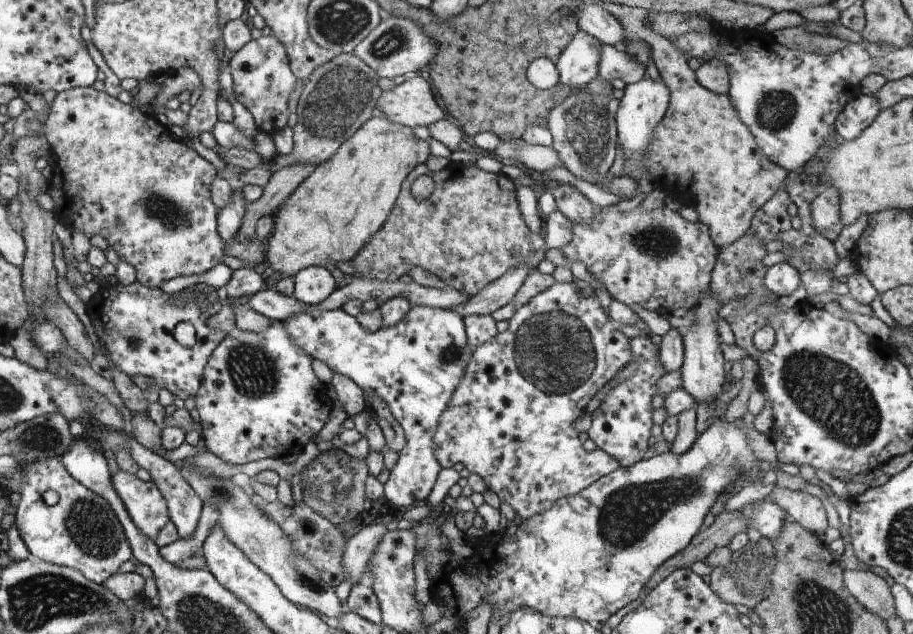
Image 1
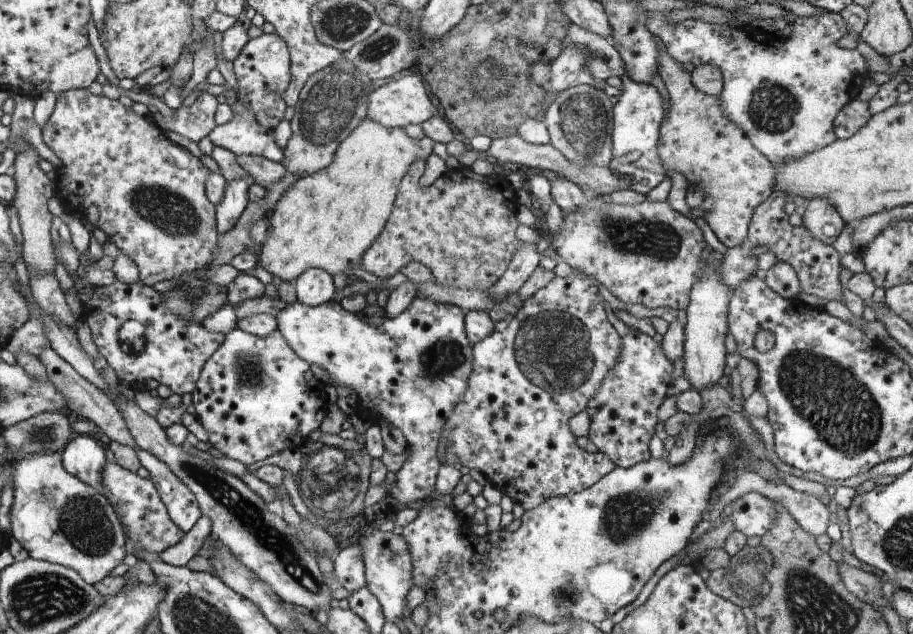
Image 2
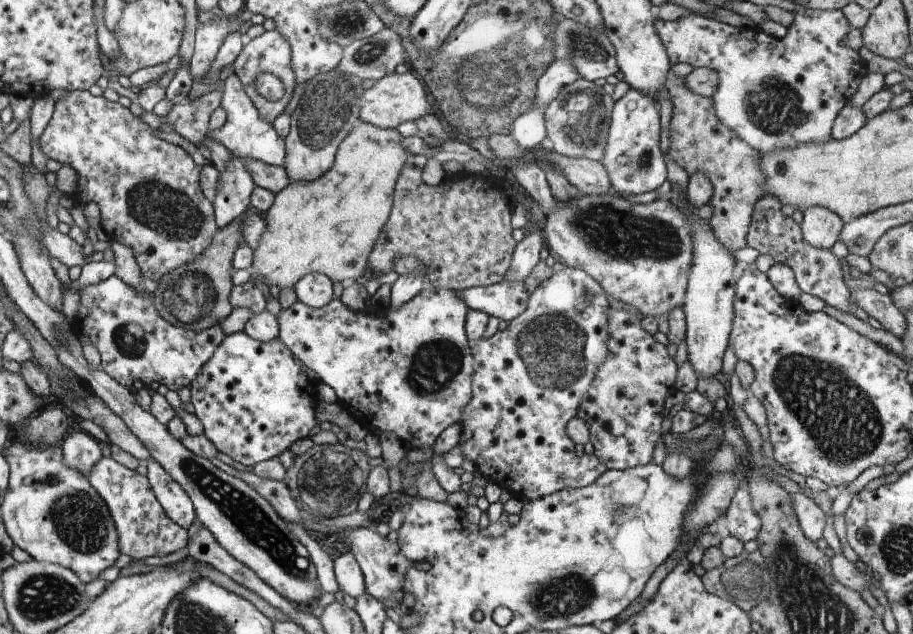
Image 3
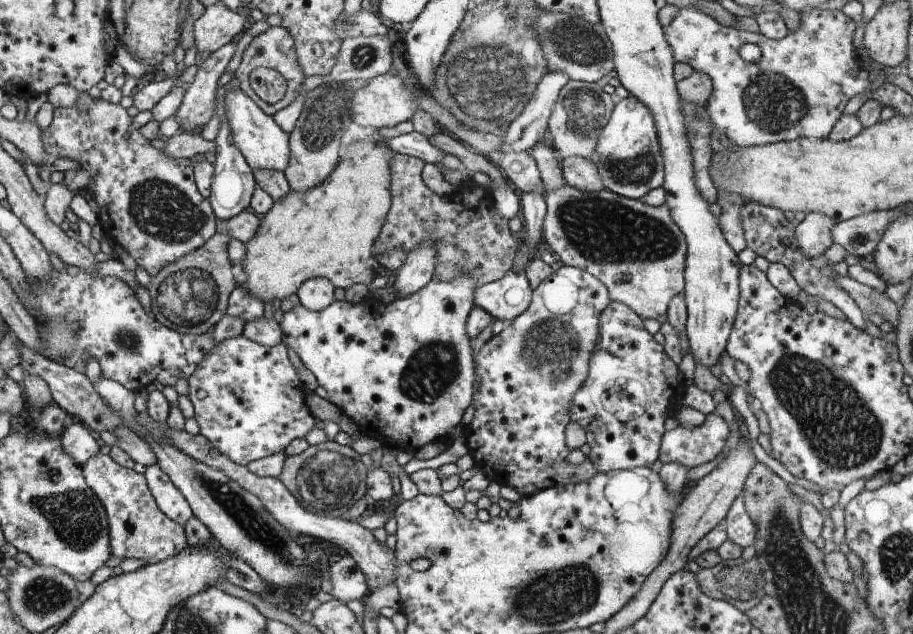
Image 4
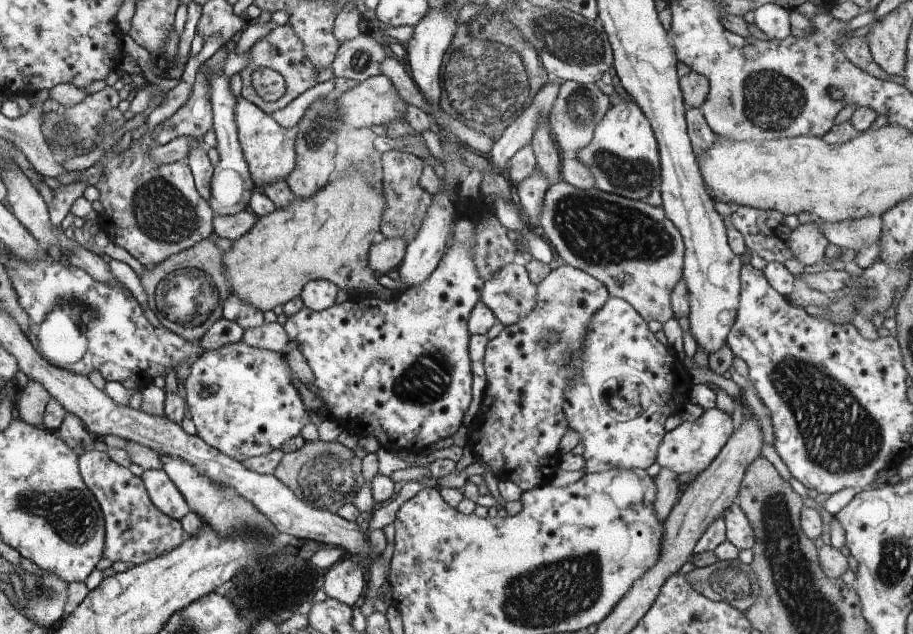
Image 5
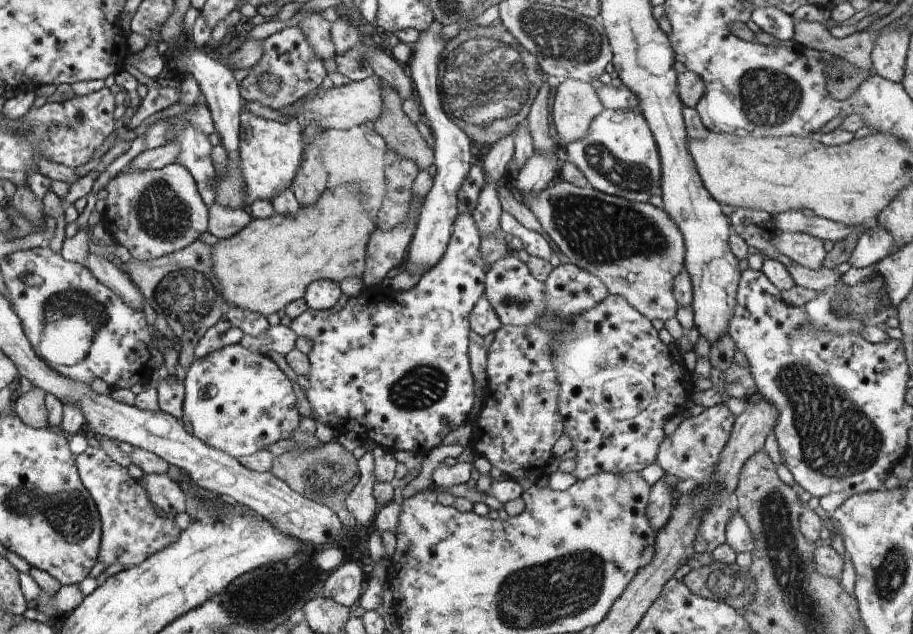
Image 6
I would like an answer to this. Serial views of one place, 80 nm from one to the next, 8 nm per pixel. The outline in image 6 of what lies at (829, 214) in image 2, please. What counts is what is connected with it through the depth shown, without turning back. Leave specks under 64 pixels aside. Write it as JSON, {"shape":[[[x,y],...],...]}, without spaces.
{"shape":[[[773,232],[772,244],[776,246],[779,253],[787,255],[794,263],[814,271],[823,267],[827,253],[823,246],[824,241],[820,238],[802,232]]]}

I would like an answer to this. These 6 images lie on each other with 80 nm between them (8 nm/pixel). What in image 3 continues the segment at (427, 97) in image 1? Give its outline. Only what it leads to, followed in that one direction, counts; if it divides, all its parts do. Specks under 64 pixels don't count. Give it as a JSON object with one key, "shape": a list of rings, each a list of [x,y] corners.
{"shape":[[[411,69],[407,74],[393,73],[378,80],[362,96],[362,121],[382,129],[396,129],[404,122],[415,122],[418,118],[431,114],[432,104],[428,102],[426,90],[420,81]]]}

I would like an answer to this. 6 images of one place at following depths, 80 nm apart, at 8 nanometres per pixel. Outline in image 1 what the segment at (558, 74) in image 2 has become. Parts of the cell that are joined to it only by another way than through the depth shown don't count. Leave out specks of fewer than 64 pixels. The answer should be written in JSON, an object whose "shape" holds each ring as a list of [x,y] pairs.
{"shape":[[[579,30],[574,35],[555,63],[560,85],[580,89],[597,78],[598,62],[602,54],[600,43],[585,31]]]}

